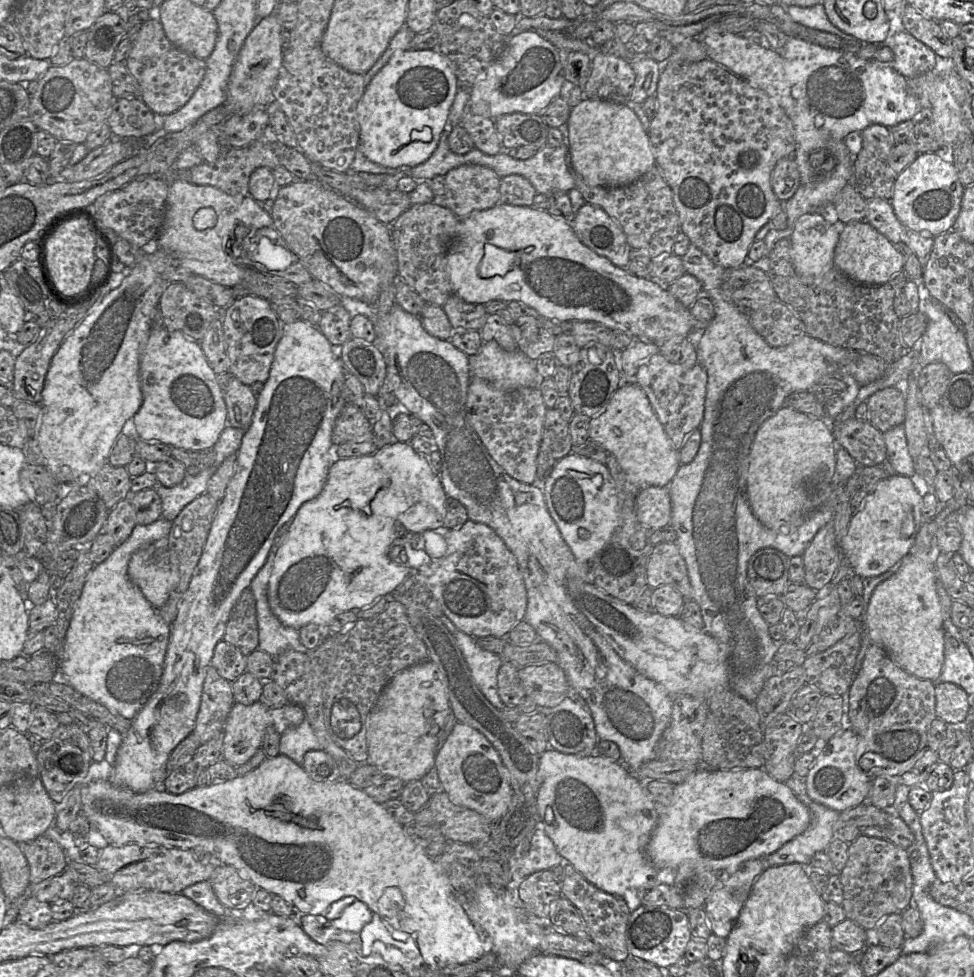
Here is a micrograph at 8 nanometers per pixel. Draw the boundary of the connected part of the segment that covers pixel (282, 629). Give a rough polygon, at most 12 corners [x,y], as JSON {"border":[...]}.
{"border":[[276,552],[250,584],[258,649],[276,658],[302,651],[299,630],[271,611],[267,589]]}

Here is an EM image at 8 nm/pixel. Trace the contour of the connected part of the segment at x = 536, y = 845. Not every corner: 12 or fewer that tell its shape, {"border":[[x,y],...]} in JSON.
{"border":[[542,828],[526,855],[505,849],[517,889],[529,875],[551,870],[563,857]]}

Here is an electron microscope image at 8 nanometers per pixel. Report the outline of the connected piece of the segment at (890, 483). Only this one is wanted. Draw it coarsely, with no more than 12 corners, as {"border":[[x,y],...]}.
{"border":[[892,474],[868,493],[840,540],[861,578],[911,551],[923,497]]}

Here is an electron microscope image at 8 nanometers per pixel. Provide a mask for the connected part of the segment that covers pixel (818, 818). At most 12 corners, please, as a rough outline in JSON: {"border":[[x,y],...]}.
{"border":[[805,778],[785,783],[808,808],[803,833],[767,856],[768,866],[808,867],[835,838],[840,812],[811,799]]}

